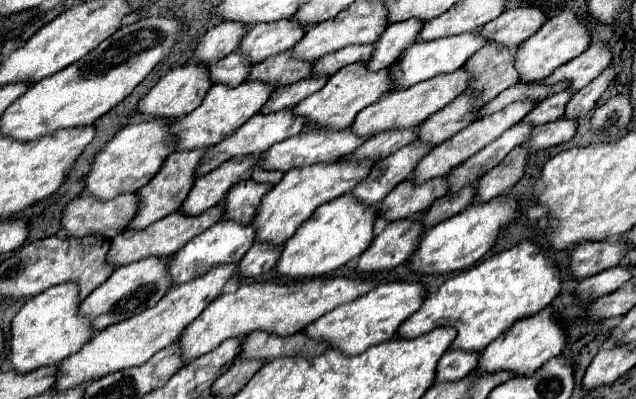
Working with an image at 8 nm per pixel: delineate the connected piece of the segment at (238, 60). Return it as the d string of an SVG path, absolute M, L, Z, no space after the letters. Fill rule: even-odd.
M233 52L209 66L209 78L213 84L237 86L247 78L249 68L251 68L251 64L245 60L245 56Z

